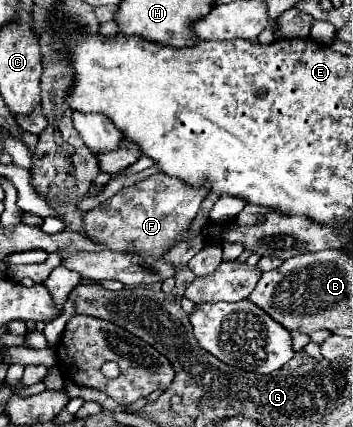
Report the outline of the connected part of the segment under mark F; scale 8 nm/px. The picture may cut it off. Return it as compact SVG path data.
M162 172L136 182L134 186L122 188L112 198L84 214L84 228L92 242L122 254L138 254L164 258L180 240L184 232L190 230L192 220L198 214L200 202L208 192L194 190L178 178L166 176Z

